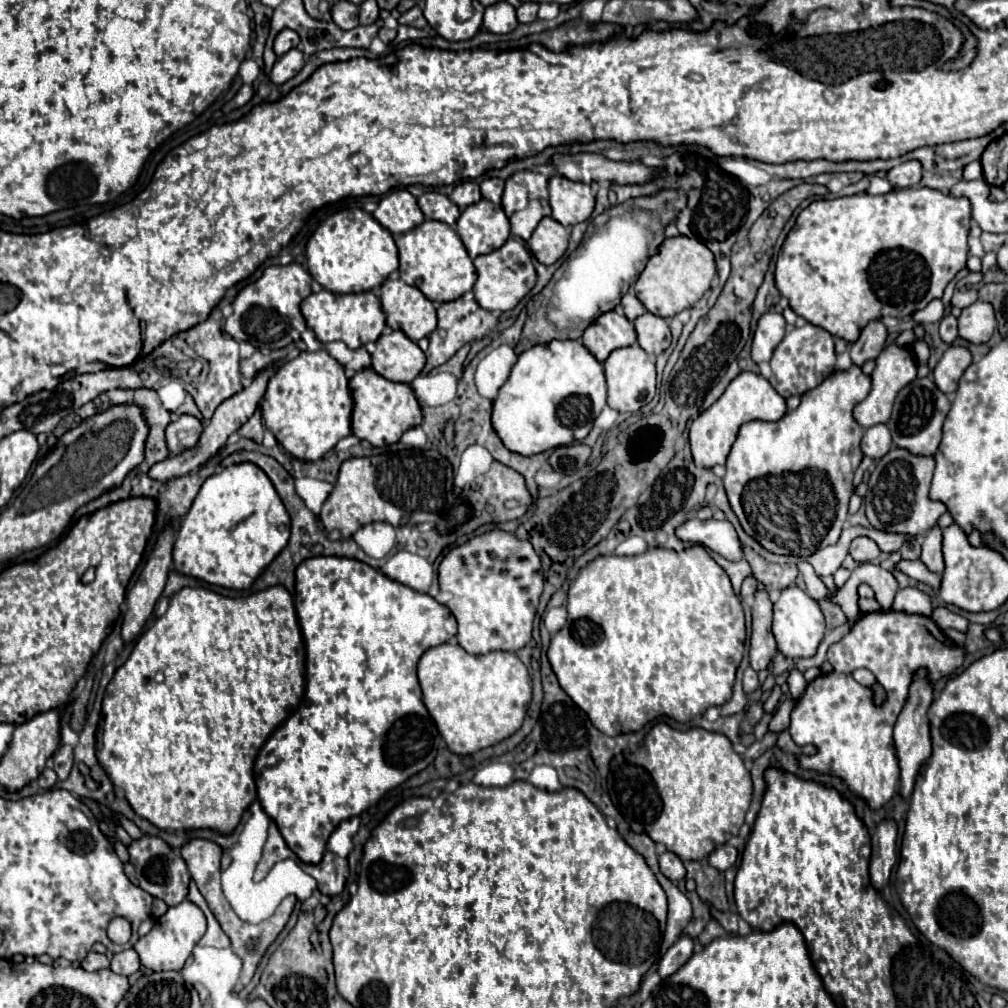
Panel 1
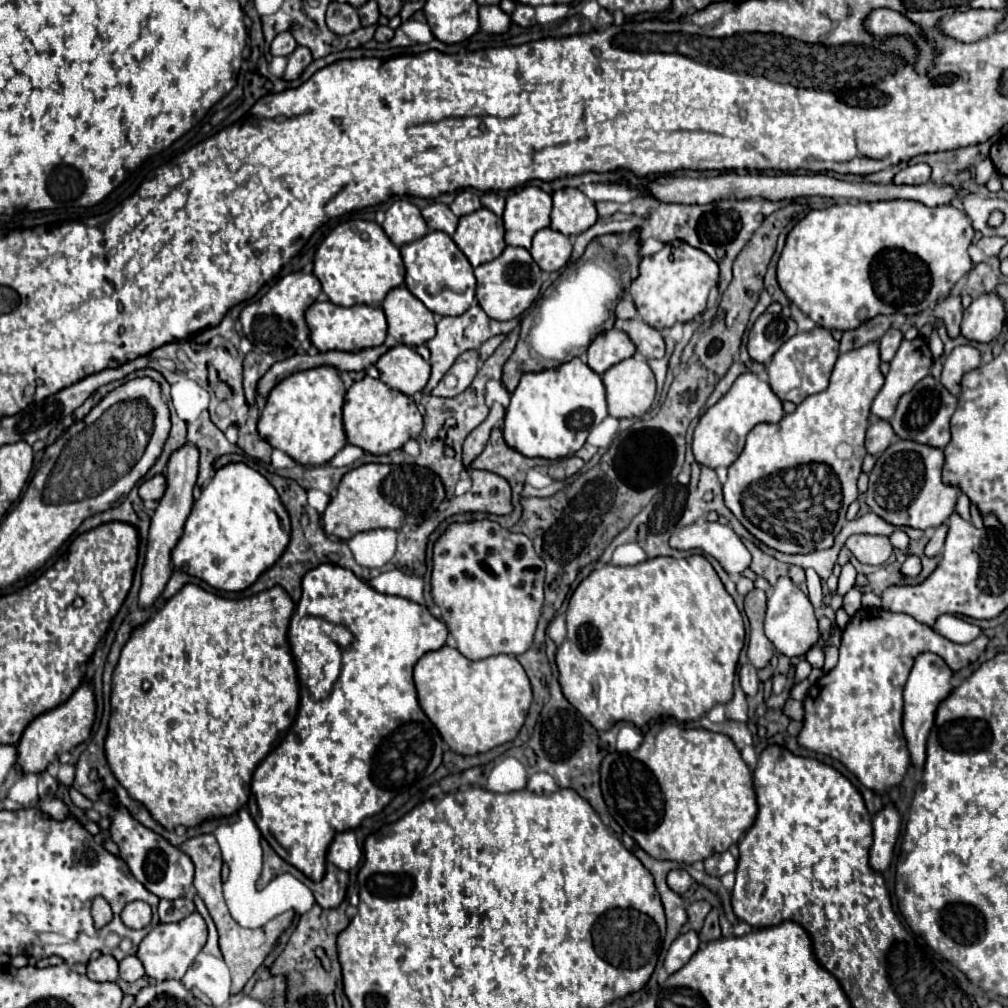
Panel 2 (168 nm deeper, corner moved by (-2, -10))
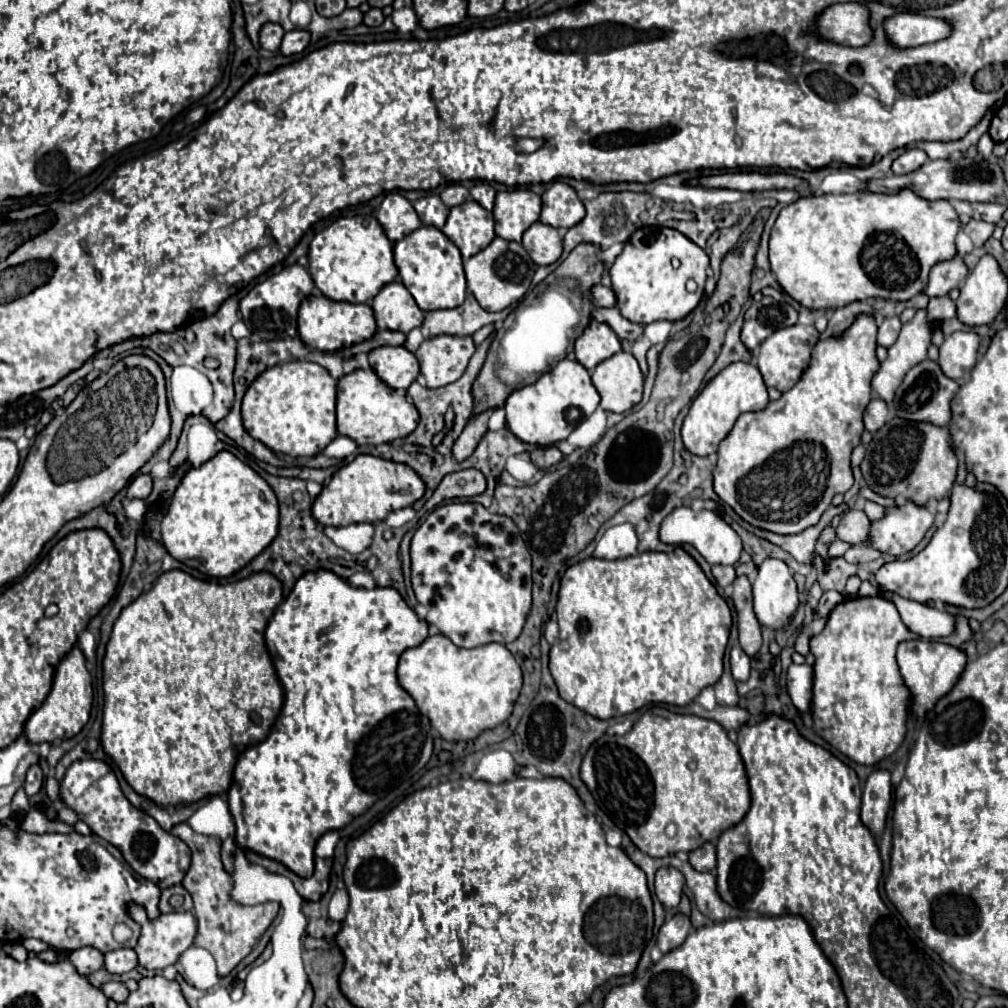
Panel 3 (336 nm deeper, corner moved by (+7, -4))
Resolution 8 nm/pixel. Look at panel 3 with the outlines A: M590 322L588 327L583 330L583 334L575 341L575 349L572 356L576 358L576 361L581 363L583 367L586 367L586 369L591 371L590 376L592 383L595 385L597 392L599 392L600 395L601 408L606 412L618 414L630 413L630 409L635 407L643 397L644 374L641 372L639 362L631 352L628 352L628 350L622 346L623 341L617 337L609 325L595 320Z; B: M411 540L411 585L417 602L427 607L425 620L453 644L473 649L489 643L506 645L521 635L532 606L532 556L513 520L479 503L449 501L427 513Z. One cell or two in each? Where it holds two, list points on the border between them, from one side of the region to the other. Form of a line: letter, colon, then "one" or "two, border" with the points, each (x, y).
A: two, border (623, 347), (620, 351), (605, 358), (590, 370)
B: one

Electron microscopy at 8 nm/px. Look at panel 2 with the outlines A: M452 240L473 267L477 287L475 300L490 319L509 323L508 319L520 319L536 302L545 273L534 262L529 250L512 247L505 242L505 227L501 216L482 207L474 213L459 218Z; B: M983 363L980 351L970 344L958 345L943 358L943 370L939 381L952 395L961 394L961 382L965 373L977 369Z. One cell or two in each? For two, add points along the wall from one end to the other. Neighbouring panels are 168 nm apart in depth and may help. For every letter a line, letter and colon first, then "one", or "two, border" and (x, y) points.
A: two, border (507, 245), (497, 256), (473, 268)
B: one

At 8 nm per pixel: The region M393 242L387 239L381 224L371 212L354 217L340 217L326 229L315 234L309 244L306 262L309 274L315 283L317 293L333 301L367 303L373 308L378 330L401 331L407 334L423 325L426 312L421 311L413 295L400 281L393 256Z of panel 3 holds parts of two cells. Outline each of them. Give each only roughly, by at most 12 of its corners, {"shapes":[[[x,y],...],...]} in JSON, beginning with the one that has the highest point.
{"shapes":[[[371,212],[315,234],[306,265],[315,291],[370,304],[399,277]],[[399,277],[370,306],[378,330],[407,334],[426,312]]]}

